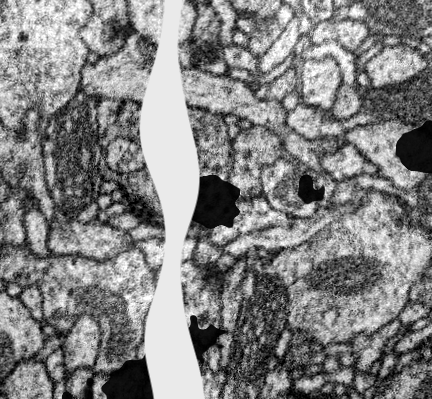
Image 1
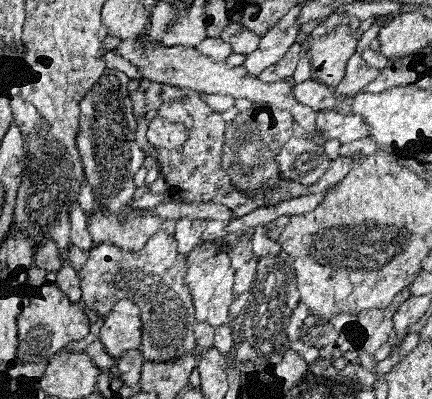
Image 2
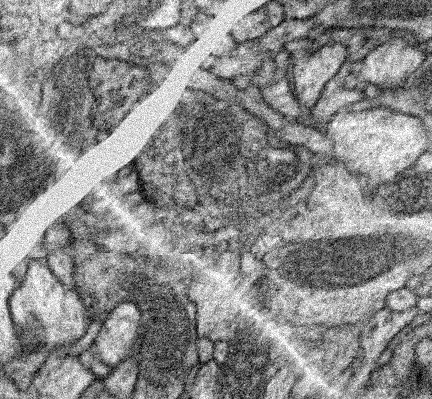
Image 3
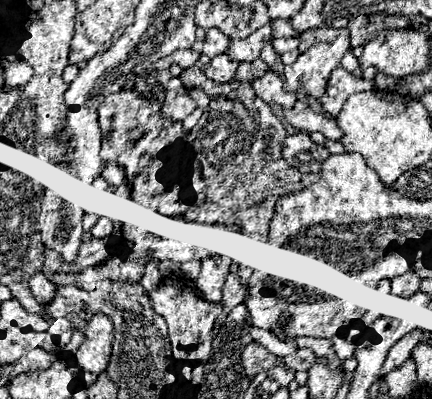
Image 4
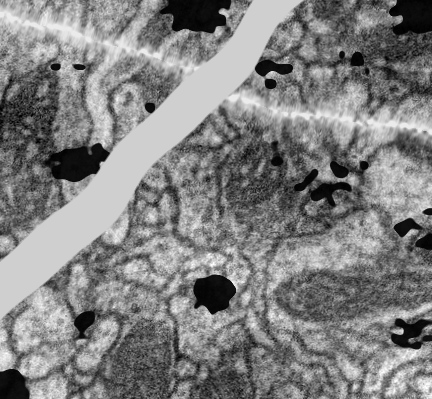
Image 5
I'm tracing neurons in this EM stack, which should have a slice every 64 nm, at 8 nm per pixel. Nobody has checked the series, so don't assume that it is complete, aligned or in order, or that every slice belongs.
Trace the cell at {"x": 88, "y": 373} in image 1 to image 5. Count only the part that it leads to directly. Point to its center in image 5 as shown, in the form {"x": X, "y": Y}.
{"x": 94, "y": 397}

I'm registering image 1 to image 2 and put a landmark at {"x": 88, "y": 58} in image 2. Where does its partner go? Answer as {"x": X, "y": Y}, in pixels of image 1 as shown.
{"x": 58, "y": 79}

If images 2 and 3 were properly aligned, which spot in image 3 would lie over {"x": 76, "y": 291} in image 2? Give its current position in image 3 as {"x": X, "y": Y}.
{"x": 71, "y": 280}

